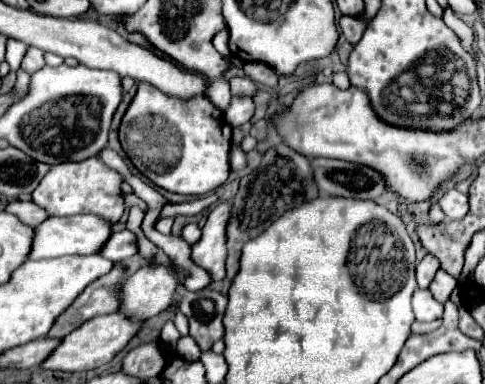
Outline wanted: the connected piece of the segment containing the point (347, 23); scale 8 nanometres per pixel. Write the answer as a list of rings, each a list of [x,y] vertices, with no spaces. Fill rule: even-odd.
[[[341,16],[339,27],[341,27],[341,35],[343,35],[351,45],[355,45],[355,41],[361,39],[361,33],[363,33],[365,27],[367,27],[367,21],[363,21],[363,19],[359,19],[359,17]]]

